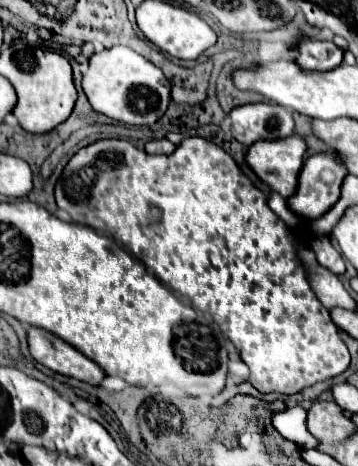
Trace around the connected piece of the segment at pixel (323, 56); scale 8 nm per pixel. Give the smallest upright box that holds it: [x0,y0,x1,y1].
[294,39,342,71]

